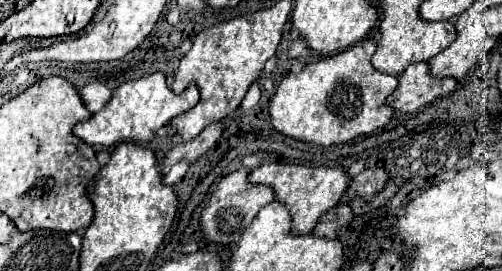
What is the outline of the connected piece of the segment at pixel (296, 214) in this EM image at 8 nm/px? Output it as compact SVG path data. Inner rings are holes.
M268 163L268 165L260 165L256 167L252 173L250 173L250 181L252 183L266 183L274 189L276 193L276 199L284 201L292 213L292 233L310 233L316 223L320 221L320 217L332 209L346 193L348 185L350 185L350 175L348 175L348 169L346 167L320 167L320 169L314 169L310 165L290 165L290 163Z

